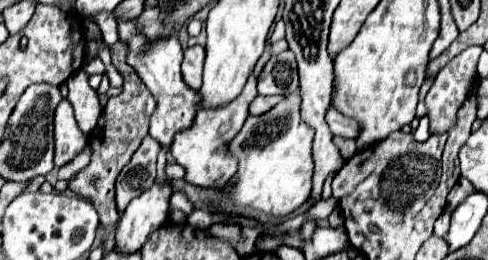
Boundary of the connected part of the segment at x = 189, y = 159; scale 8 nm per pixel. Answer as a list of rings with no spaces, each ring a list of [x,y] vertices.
[[[248,76],[248,84],[244,86],[244,92],[232,104],[224,104],[224,108],[204,108],[204,112],[196,114],[194,124],[186,130],[176,134],[174,144],[170,146],[170,152],[174,160],[186,170],[184,180],[192,186],[200,188],[212,188],[212,190],[222,190],[224,184],[236,174],[238,170],[238,160],[230,156],[228,146],[230,140],[240,132],[244,120],[248,118],[248,104],[256,96],[256,76]]]

